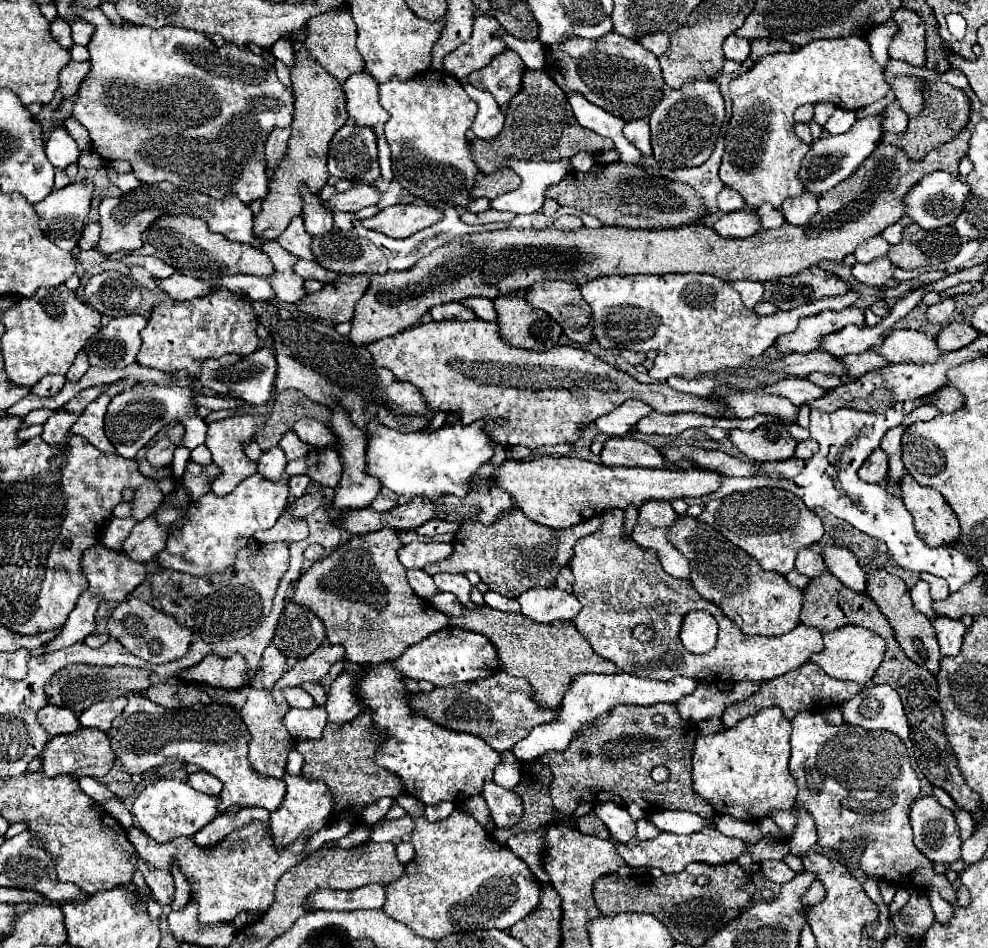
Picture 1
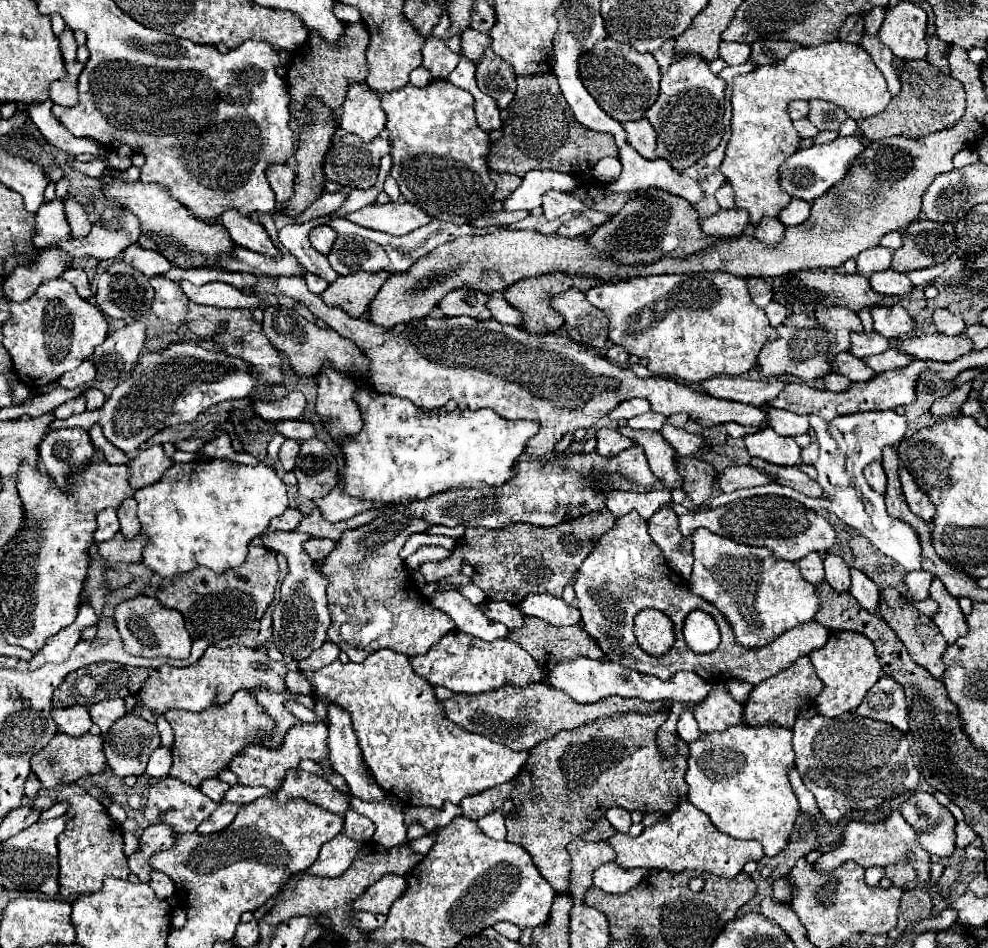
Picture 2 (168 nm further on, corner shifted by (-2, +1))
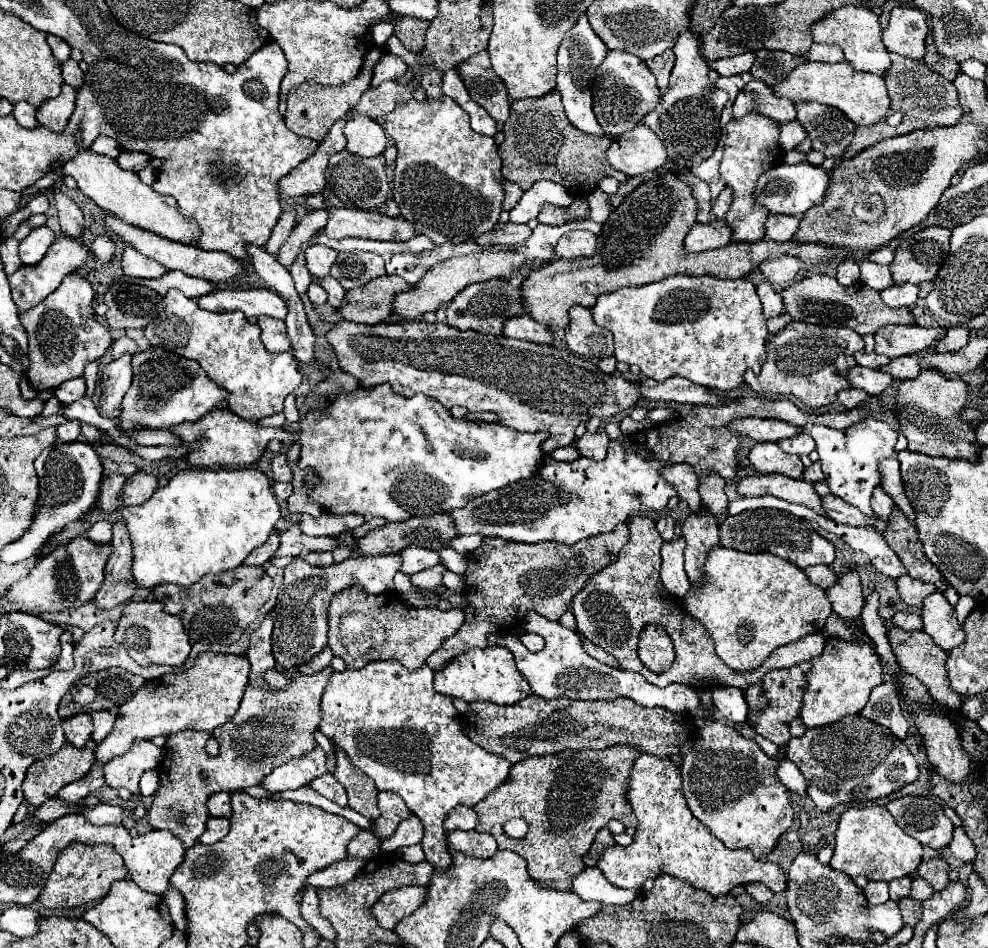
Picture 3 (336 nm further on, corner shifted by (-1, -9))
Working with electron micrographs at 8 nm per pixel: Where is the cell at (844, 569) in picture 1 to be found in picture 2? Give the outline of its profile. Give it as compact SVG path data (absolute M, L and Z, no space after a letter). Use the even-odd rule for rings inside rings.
M851 569L851 591L849 593L857 599L857 603L865 611L877 613L879 587L867 575L863 575L859 569Z

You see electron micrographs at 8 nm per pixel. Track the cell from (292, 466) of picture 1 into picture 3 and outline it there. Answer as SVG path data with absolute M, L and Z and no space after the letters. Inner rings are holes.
M254 467L242 469L184 469L178 471L168 485L160 487L146 503L124 507L122 519L128 525L128 533L134 547L132 579L142 587L156 587L160 583L174 583L190 587L204 575L220 575L232 571L244 563L252 549L260 547L276 521L280 519L280 505L270 487L268 477Z

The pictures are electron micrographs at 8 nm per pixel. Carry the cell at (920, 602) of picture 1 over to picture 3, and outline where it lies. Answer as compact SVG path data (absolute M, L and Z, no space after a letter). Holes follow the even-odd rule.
M910 575L898 577L898 595L902 597L904 603L908 603L908 605L914 607L914 609L920 609L924 597L928 597L928 595L934 593L934 591L936 591L936 587L932 587L930 583L912 579Z

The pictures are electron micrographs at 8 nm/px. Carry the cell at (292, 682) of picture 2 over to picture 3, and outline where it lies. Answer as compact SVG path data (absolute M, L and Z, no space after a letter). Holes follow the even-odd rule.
M270 669L270 671L266 671L266 683L272 689L284 689L290 685L290 679L284 673L280 673L278 669Z

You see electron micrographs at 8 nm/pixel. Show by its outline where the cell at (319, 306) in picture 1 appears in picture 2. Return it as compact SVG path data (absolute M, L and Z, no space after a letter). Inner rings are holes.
M361 271L347 277L339 277L321 293L321 297L329 307L341 307L351 317L363 317L369 309L369 303L373 301L381 285L387 281L387 277L391 277L389 271Z

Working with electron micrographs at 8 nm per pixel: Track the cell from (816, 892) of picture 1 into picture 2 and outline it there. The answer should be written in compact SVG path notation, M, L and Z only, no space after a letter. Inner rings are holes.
M775 879L773 883L771 883L771 887L773 887L773 895L775 895L775 899L777 901L781 901L781 903L789 903L791 901L791 889L789 889L789 881L787 879Z

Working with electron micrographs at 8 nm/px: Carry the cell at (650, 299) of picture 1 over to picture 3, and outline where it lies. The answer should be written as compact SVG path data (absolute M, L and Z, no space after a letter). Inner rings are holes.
M674 275L636 289L618 289L600 295L592 307L594 321L614 335L614 357L626 365L638 365L640 371L656 381L680 375L708 389L730 391L744 383L747 369L759 368L766 357L766 319L756 287L746 279L722 281L716 277Z

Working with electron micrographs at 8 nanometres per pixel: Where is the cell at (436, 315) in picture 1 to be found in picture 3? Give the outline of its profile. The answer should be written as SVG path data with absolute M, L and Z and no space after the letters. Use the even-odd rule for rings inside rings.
M492 279L492 281L468 285L446 305L446 323L458 329L474 329L480 333L500 335L504 319L526 315L520 295L522 295L520 287L510 279Z

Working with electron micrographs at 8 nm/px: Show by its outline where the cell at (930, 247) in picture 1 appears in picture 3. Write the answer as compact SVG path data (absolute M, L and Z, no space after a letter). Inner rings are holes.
M922 227L896 247L896 257L890 265L894 283L932 281L938 275L944 259L950 253L950 231L946 227Z

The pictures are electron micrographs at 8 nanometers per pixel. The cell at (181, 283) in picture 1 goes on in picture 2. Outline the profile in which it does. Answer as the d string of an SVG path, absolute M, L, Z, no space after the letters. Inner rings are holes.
M189 281L179 283L183 293L199 305L213 305L213 307L231 307L231 309L255 309L263 307L263 301L253 291L243 291L227 283L207 283L207 285L193 285Z

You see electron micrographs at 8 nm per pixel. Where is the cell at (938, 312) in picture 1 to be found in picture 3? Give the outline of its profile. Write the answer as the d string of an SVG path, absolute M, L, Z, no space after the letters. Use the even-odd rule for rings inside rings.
M948 327L946 335L938 341L936 351L944 353L944 351L962 349L968 343L968 337L970 337L970 331L966 327Z

